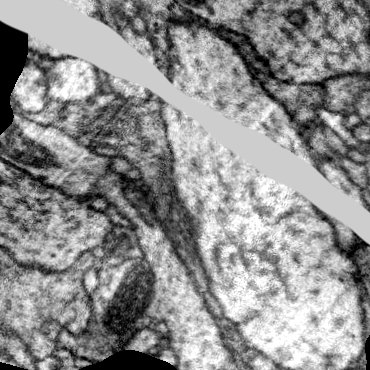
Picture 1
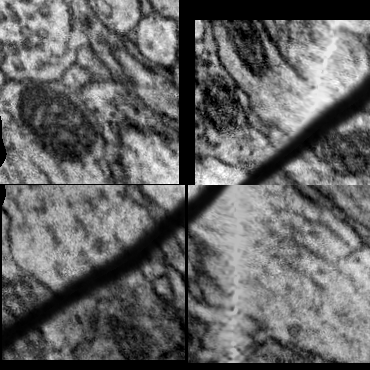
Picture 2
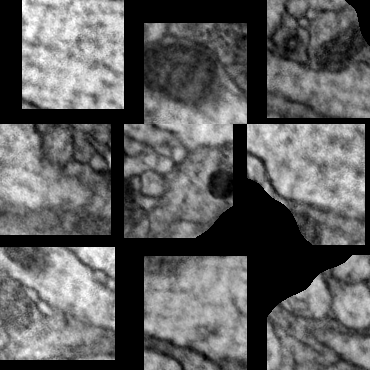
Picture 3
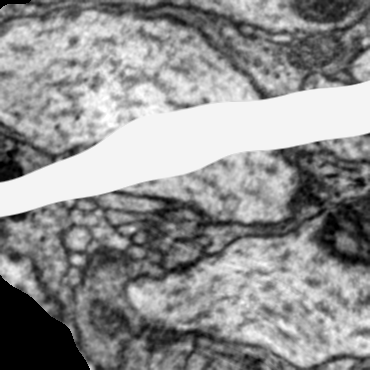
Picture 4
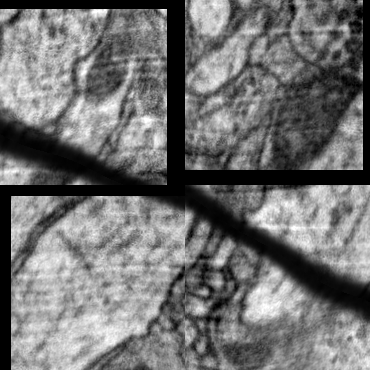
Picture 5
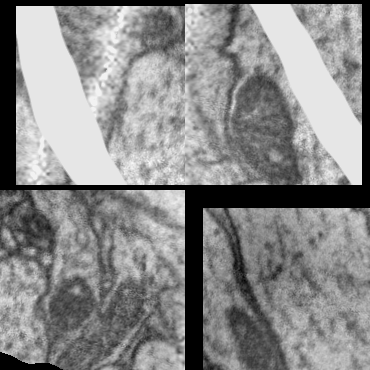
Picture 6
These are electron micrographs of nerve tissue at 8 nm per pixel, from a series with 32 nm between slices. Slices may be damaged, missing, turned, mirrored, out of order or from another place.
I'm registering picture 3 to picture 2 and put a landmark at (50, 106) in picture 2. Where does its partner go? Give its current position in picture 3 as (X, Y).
(167, 59)

